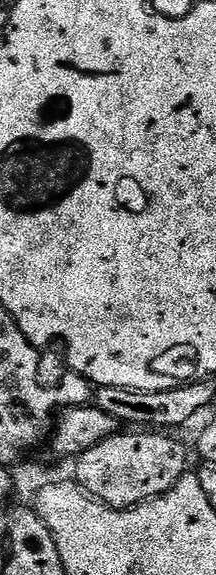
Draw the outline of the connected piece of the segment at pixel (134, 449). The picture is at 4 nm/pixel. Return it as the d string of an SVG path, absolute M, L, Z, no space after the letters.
M124 430L117 436L100 442L100 446L92 446L92 450L82 453L77 457L73 479L101 504L109 508L135 508L136 505L146 500L155 500L162 496L184 475L187 475L186 448L178 440L173 440L173 435L163 434L158 430Z

